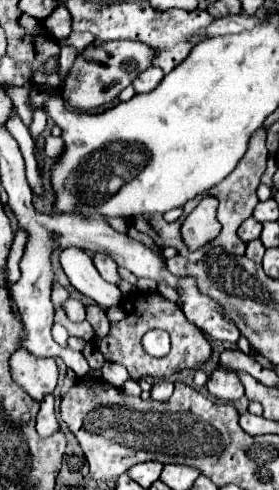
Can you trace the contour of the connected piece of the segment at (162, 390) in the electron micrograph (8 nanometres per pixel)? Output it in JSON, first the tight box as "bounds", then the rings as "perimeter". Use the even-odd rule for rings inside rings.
{"bounds":[152,380,174,402],"perimeter":[[[162,380],[162,382],[158,382],[158,384],[154,384],[154,388],[152,388],[152,398],[154,400],[158,400],[158,402],[166,402],[170,396],[172,396],[172,390],[174,390],[174,384],[170,384],[170,382],[166,382],[166,380]]]}

